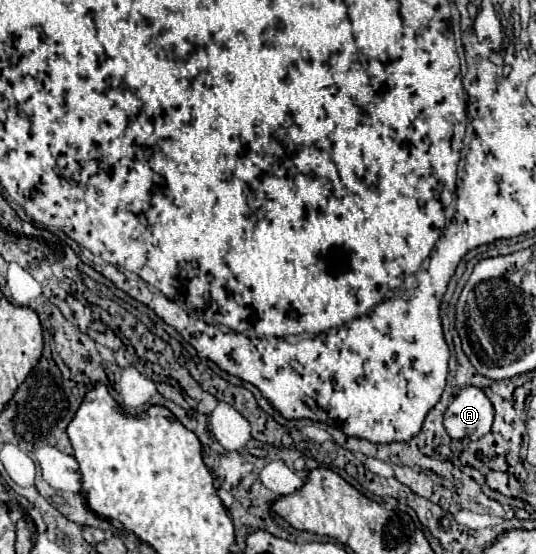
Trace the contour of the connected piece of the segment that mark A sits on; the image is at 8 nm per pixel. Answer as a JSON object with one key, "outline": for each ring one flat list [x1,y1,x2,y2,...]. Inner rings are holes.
{"outline":[[467,386,443,414,443,426,453,440,477,440,491,430,493,406,481,388]]}

